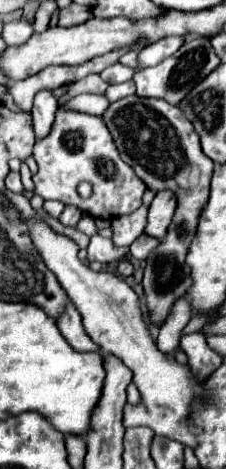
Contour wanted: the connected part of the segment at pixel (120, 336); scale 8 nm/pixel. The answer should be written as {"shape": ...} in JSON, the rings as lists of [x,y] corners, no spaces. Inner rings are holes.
{"shape":[[[40,217],[24,221],[46,267],[58,277],[74,307],[80,311],[86,333],[102,347],[102,355],[114,353],[134,371],[134,383],[142,395],[142,403],[124,407],[124,427],[146,425],[156,435],[174,437],[188,447],[196,447],[198,435],[188,425],[188,405],[198,397],[200,381],[192,377],[190,367],[168,361],[166,355],[158,351],[150,337],[148,325],[142,319],[134,289],[110,271],[92,271],[88,265],[84,265],[78,257],[78,245],[72,239],[54,233]]]}

